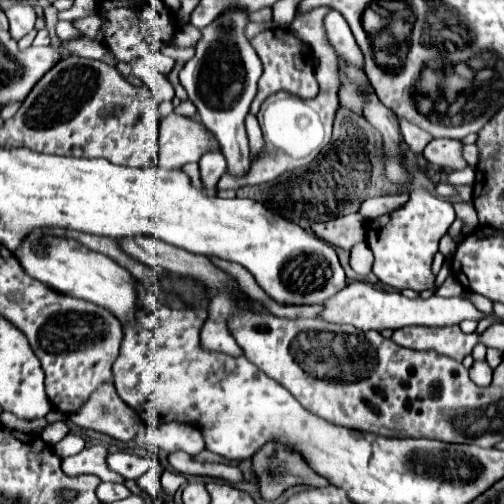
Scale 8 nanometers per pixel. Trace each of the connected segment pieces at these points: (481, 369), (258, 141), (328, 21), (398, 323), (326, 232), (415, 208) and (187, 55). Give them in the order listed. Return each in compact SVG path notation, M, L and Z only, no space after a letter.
M478 360L470 366L470 378L472 382L476 382L478 386L488 386L492 382L492 368L488 366L486 360Z
M252 114L246 116L245 129L248 133L248 142L250 142L250 156L254 160L264 148L264 140L262 140L262 132L260 132L260 124L258 124L256 116L252 116Z
M332 10L328 12L328 16L324 18L324 30L328 36L328 42L332 44L336 56L340 60L348 60L348 64L360 68L360 72L364 72L364 54L360 52L346 20L340 16L340 12Z
M352 282L348 284L342 292L332 296L332 300L326 300L320 310L320 318L336 324L350 324L358 330L398 330L406 326L454 326L460 324L462 320L474 320L480 322L488 318L490 314L480 312L468 298L458 296L458 298L442 298L442 296L432 296L428 300L424 298L404 298L400 292L384 292L376 290L368 282Z
M348 214L336 220L330 220L326 224L314 224L312 232L326 240L328 244L342 248L342 250L352 250L352 246L356 246L358 242L364 242L364 220L360 214Z
M412 190L410 200L404 204L404 208L398 208L382 218L378 218L378 232L374 230L374 222L368 224L368 246L376 254L374 262L374 274L378 276L380 282L404 290L426 290L434 284L432 276L432 260L434 254L438 252L438 242L454 222L456 214L454 208L448 200L438 198L426 190Z
M170 46L170 48L164 48L164 54L166 54L166 56L172 56L176 62L178 62L178 60L188 62L188 60L194 56L194 46L190 46L190 48L176 48L176 46Z

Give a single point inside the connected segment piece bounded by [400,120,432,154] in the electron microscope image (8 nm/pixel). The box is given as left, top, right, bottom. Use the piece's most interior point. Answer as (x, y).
(416, 138)

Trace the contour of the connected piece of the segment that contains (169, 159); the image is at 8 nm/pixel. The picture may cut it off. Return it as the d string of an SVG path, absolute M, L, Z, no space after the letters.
M170 114L160 122L160 156L164 168L182 168L188 162L198 162L206 152L220 150L212 132L198 120Z

